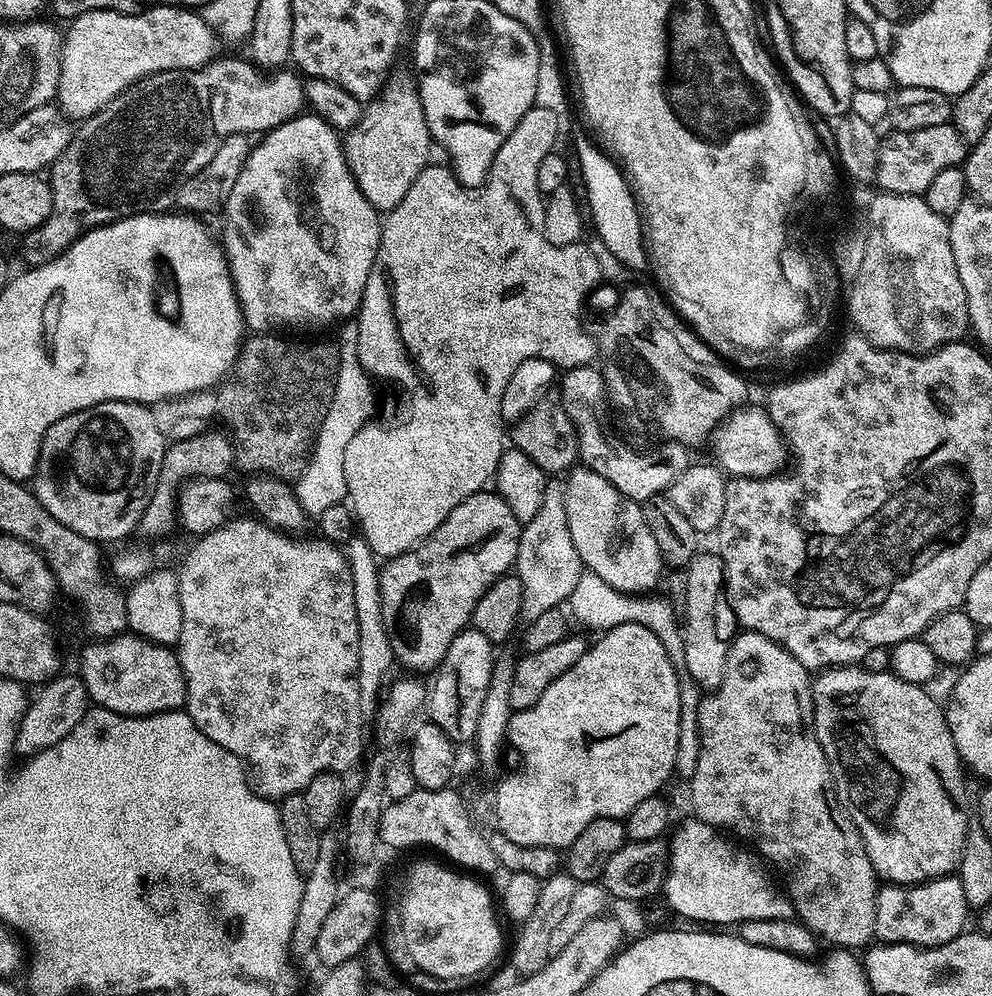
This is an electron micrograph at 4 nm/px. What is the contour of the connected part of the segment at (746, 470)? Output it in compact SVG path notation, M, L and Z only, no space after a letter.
M748 407L733 408L710 432L713 456L711 459L732 478L771 476L781 467L779 464L786 454L781 434L768 417L767 411L763 407Z

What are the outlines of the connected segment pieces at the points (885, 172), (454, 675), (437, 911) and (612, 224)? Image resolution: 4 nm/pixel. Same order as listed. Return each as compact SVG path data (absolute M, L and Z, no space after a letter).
M949 122L942 126L926 126L926 130L910 130L909 132L898 132L895 130L889 131L889 136L885 135L880 142L880 153L878 154L878 174L876 175L875 183L881 184L879 187L886 192L894 194L906 194L907 196L923 196L926 186L930 186L930 181L937 176L942 170L950 170L957 166L963 165L966 159L966 145L964 139L961 138L960 132L956 129L956 125Z
M469 626L456 635L454 642L450 642L450 650L446 650L444 659L440 661L438 667L435 669L434 675L436 675L436 681L433 682L432 688L430 684L430 691L426 696L426 712L428 708L429 714L432 715L429 716L431 723L439 726L454 742L460 742L460 740L468 740L468 742L475 741L476 731L478 730L478 714L482 714L482 702L486 698L486 690L490 686L490 674L492 673L492 665L494 663L494 655L492 656L492 652L494 652L494 645L486 638L486 634L482 634L476 628Z
M416 864L412 868L412 877L408 880L408 893L404 896L404 920L402 919L402 927L406 934L406 942L410 946L410 954L414 958L417 969L426 974L430 974L439 980L449 980L450 978L458 978L459 980L468 980L476 976L479 972L484 972L496 959L500 956L500 947L504 944L504 936L500 933L500 924L496 921L497 909L494 907L494 896L487 892L482 885L479 884L479 879L473 878L471 875L465 874L460 870L453 870L451 867L440 864Z
M578 122L573 124L572 136L574 148L578 154L582 182L586 190L584 200L591 223L593 220L601 242L620 263L632 270L642 270L649 265L650 258L647 254L647 247L644 245L646 240L644 222L635 193L623 169L595 142L590 134L590 137L588 136L587 127L582 122L581 124Z

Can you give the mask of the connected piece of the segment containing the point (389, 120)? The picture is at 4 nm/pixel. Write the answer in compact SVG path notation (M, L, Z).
M391 79L375 100L367 101L360 121L342 140L348 169L356 179L364 197L377 210L391 210L406 198L406 190L414 186L414 178L430 163L434 141L417 85L408 80Z

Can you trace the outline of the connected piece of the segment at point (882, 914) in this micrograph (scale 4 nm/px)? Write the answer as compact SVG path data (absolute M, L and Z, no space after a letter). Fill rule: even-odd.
M949 874L923 884L885 883L876 893L877 941L886 944L915 944L933 948L958 938L965 931L970 909L962 894L959 875Z

